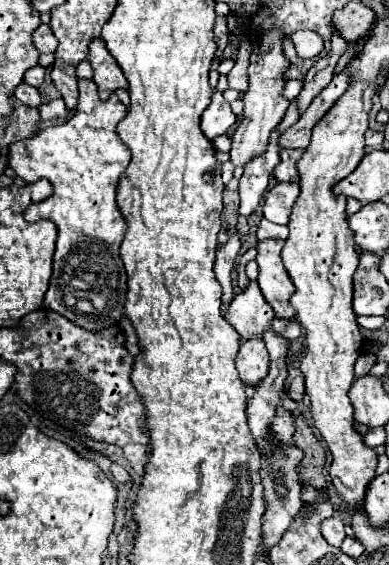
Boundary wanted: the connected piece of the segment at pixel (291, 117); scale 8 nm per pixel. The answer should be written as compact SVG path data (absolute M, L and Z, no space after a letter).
M294 101L290 103L290 107L288 107L288 111L286 111L286 115L284 115L284 119L280 121L280 125L278 125L278 131L280 133L284 133L288 127L292 127L296 121L298 121L298 111L294 111Z

